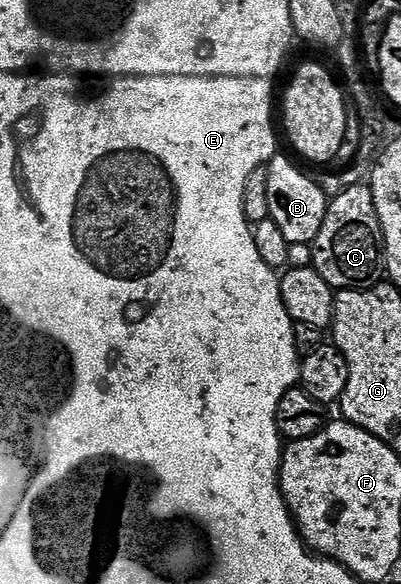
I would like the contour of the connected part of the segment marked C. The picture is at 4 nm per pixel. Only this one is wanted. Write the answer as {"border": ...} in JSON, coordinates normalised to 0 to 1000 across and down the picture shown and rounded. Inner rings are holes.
{"border":[[[918,313],[880,315],[820,342],[805,387],[778,414],[781,452],[833,497],[928,493],[955,473],[960,435],[950,409],[950,382],[935,360],[935,339]]]}

